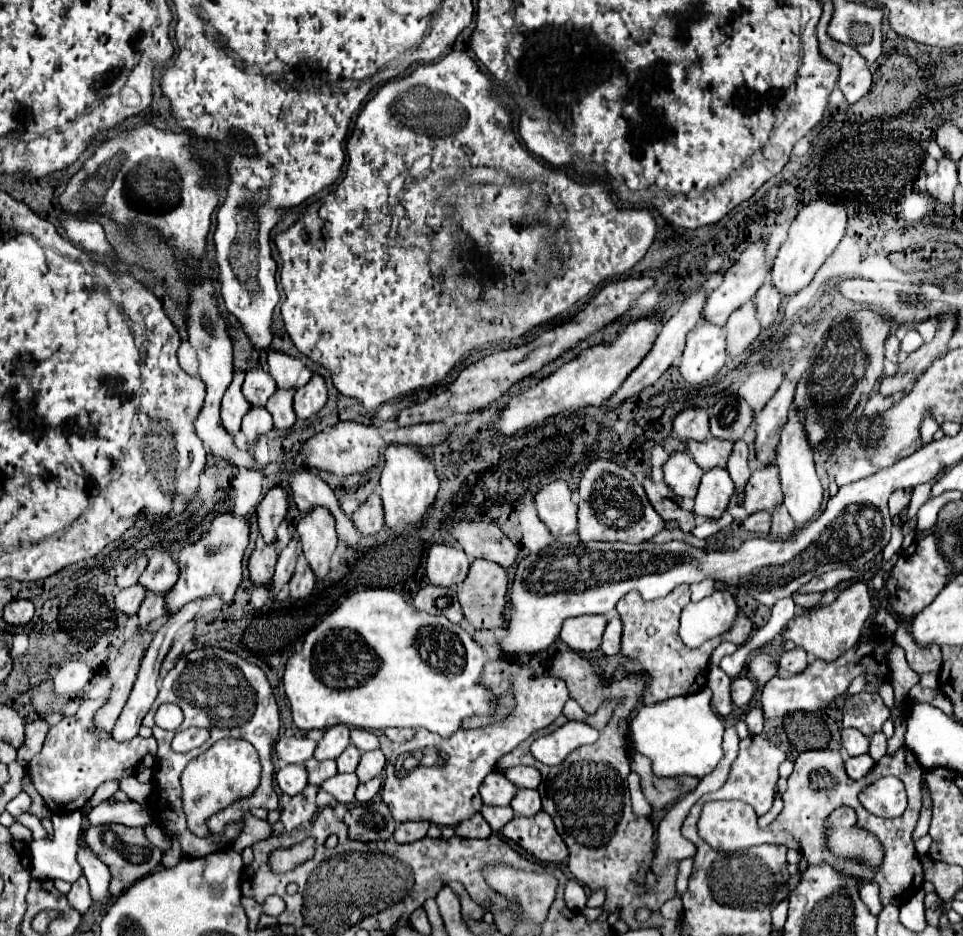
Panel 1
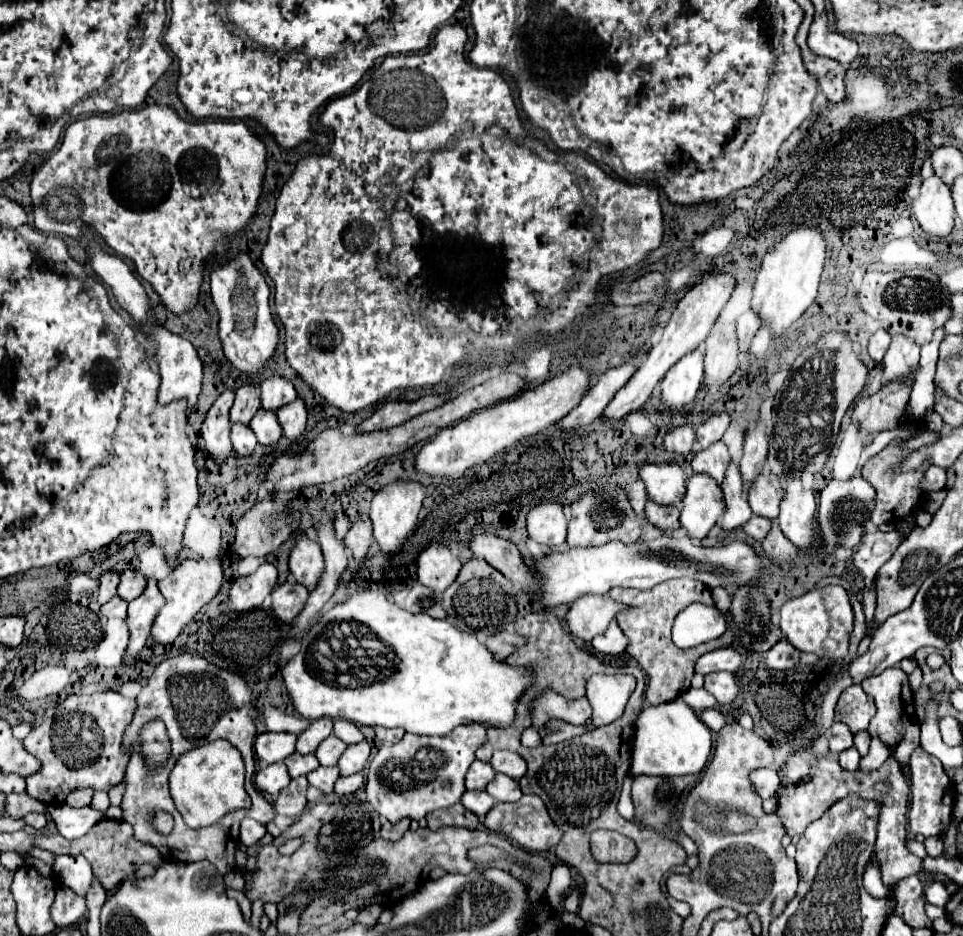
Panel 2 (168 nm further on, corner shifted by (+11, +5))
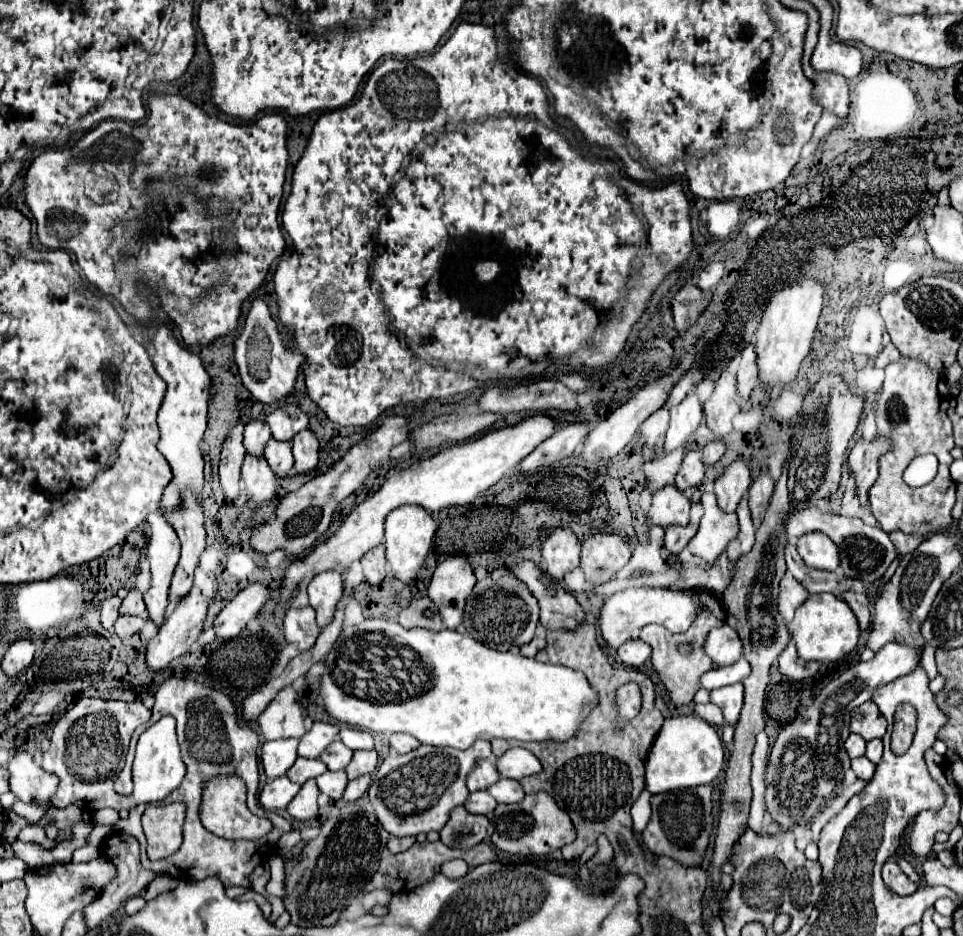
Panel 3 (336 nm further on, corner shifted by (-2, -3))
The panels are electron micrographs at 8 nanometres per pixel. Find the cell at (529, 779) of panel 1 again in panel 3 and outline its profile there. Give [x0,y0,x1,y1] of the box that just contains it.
[496,747,540,779]

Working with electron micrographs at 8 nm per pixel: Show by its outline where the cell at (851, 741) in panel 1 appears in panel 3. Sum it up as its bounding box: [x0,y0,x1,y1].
[844,735,866,759]

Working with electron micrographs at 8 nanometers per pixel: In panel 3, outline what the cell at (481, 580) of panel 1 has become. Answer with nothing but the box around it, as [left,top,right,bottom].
[464,569,538,651]

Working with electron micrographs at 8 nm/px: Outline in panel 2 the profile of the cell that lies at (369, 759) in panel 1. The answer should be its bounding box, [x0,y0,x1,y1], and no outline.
[339,741,371,777]

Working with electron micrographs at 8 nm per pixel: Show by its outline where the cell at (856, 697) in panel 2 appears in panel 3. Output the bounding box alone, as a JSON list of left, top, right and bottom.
[850,701,886,741]

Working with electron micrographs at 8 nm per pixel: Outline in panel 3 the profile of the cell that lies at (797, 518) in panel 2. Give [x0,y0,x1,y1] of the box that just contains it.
[796,533,840,571]

